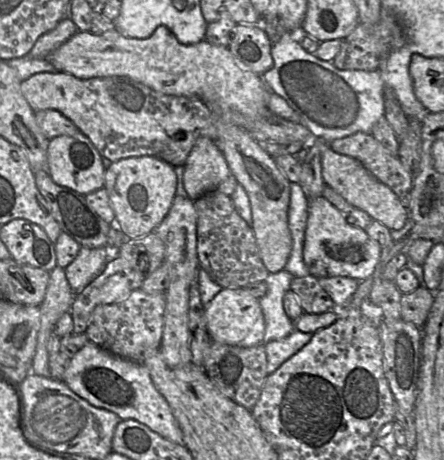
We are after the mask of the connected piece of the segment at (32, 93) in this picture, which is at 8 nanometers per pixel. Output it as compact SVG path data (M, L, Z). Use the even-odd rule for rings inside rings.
M47 72L47 73L36 73L25 81L21 82L21 92L30 105L30 107L36 111L40 110L55 110L60 112L62 115L70 119L79 130L86 135L93 145L98 150L99 154L102 157L109 159L112 162L116 162L120 159L129 158L129 157L139 157L139 156L153 156L159 158L173 167L183 166L186 163L186 160L191 152L196 141L201 137L207 137L211 139L218 147L218 130L213 119L213 114L210 111L209 107L198 97L196 96L171 96L166 95L160 92L157 92L148 86L135 81L126 76L112 76L112 77L102 77L102 78L90 78L90 79L79 79L75 76L66 73L66 72Z

